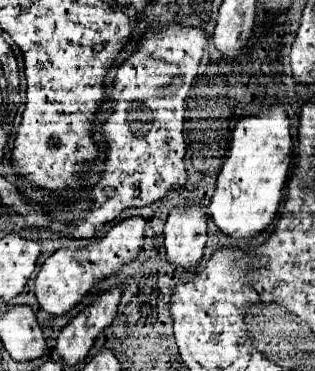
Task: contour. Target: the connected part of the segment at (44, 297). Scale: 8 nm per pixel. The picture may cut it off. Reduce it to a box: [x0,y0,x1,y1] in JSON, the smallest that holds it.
[36,217,144,315]

